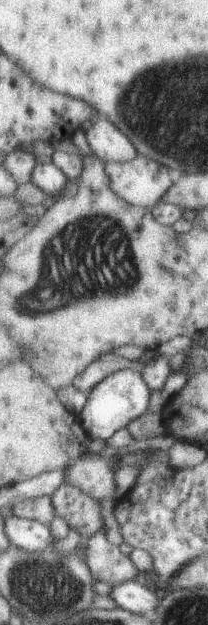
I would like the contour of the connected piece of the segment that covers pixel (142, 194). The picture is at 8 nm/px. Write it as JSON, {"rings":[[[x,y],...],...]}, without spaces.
{"rings":[[[144,154],[128,163],[107,162],[110,187],[124,201],[153,209],[172,187],[170,169]]]}

